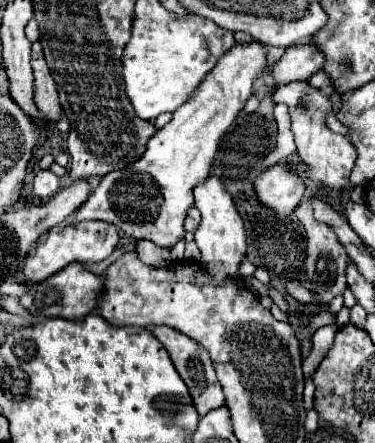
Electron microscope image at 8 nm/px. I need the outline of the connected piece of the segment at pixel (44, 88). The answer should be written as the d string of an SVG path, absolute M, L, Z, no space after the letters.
M40 42L32 44L32 72L34 72L34 100L36 106L46 118L50 118L50 124L60 118L60 102L58 102L58 92L56 84L50 78L50 70L46 66L46 60L42 56L42 46Z

